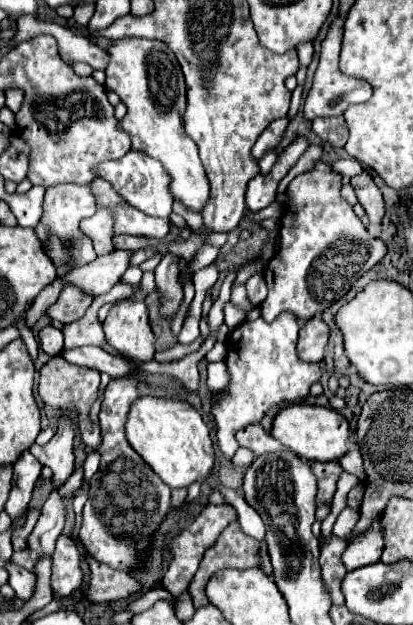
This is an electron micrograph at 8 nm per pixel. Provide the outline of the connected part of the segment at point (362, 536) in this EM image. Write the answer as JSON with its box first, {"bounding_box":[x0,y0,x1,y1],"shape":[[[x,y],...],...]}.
{"bounding_box":[341,513,383,571],"shape":[[[379,513],[367,531],[359,533],[355,539],[349,541],[341,561],[347,567],[347,571],[355,571],[359,567],[377,563],[381,559],[381,551],[383,551],[383,523],[381,523],[383,513]]]}

